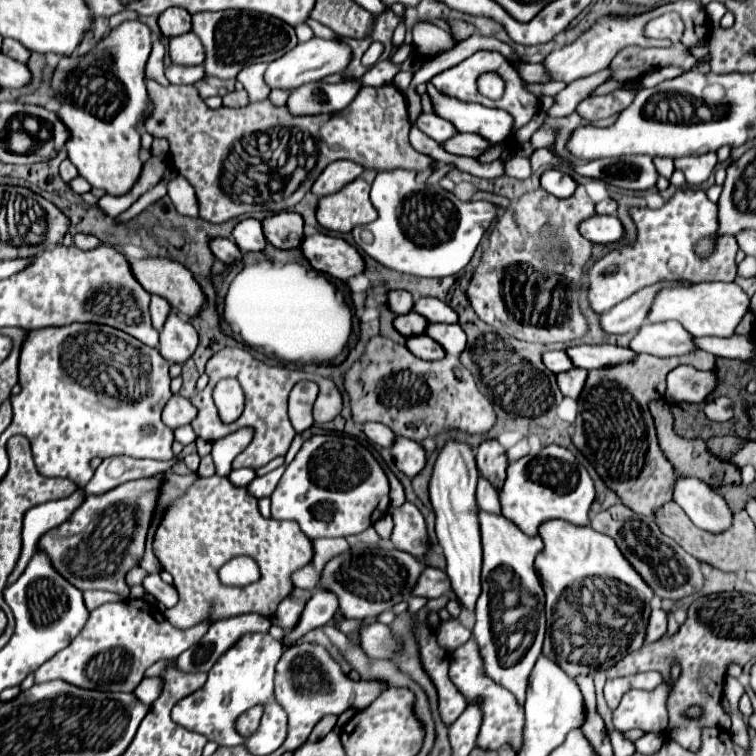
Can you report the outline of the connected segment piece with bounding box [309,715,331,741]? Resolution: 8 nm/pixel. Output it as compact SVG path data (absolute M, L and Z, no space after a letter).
M331 715L319 719L317 727L315 727L315 729L311 731L311 735L309 735L309 741L319 741L319 739L325 737L329 731L331 731Z

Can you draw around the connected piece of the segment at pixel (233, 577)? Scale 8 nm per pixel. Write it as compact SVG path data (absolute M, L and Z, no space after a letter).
M235 557L221 567L219 579L223 585L249 585L259 579L259 565L255 559Z

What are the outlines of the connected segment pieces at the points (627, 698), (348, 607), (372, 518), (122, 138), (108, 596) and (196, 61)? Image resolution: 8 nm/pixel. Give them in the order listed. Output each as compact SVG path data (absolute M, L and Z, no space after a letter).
M681 667L671 669L671 681L657 685L653 691L631 689L623 695L619 707L613 711L613 727L619 731L643 729L663 733L667 729L667 695L671 693L671 683L679 679Z
M373 547L363 553L347 551L327 563L319 587L325 587L339 597L339 609L347 619L377 617L411 597L423 569L425 563L421 559L391 547Z
M313 435L287 465L271 495L271 517L297 521L309 539L347 537L365 531L389 509L389 481L381 465L355 437Z
M125 21L87 55L61 57L53 79L55 89L63 89L59 91L61 97L73 103L73 107L57 111L71 131L71 139L65 145L71 163L91 187L103 189L113 197L129 193L143 171L137 127L151 107L143 73L149 53L151 29L141 21Z
M85 591L83 597L85 597L85 605L87 605L89 611L93 611L95 607L99 607L99 605L103 605L103 603L123 601L121 595L115 595L115 593L111 593L111 591L109 591L109 593L107 593L107 591Z
M185 33L169 39L169 57L177 65L201 65L205 59L203 43L195 33Z

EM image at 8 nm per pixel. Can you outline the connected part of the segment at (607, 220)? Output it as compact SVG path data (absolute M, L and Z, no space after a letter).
M593 215L579 225L583 237L591 239L593 243L619 243L625 237L625 227L617 217L611 215Z

